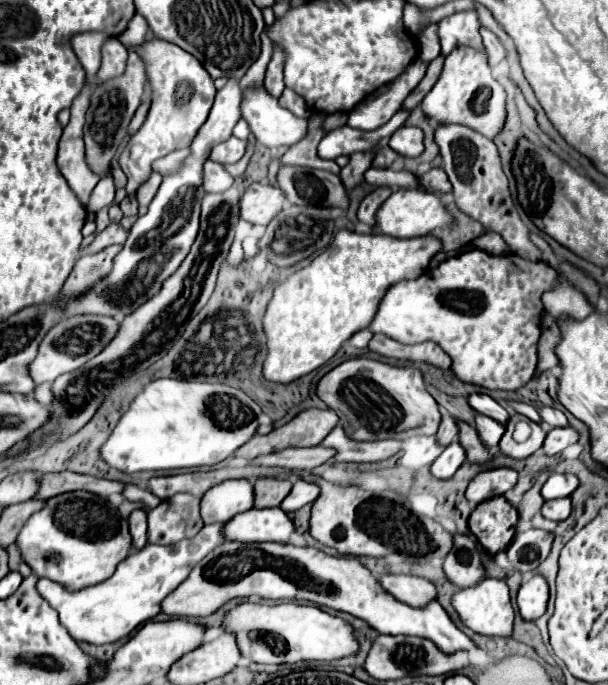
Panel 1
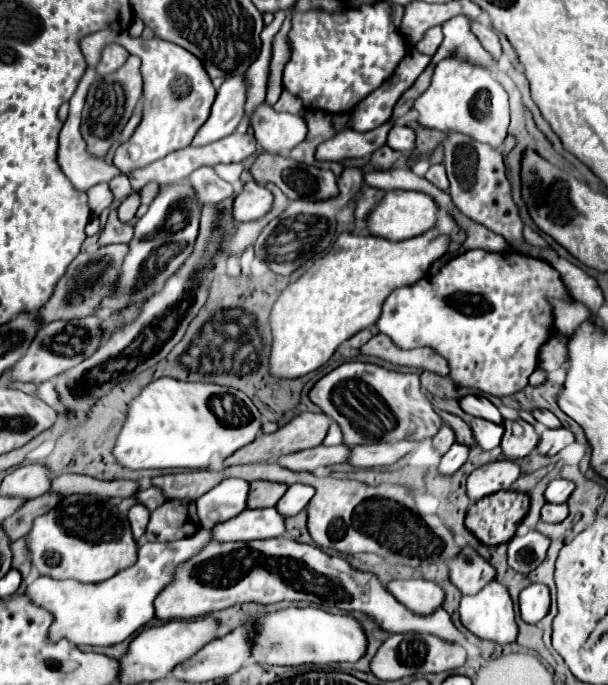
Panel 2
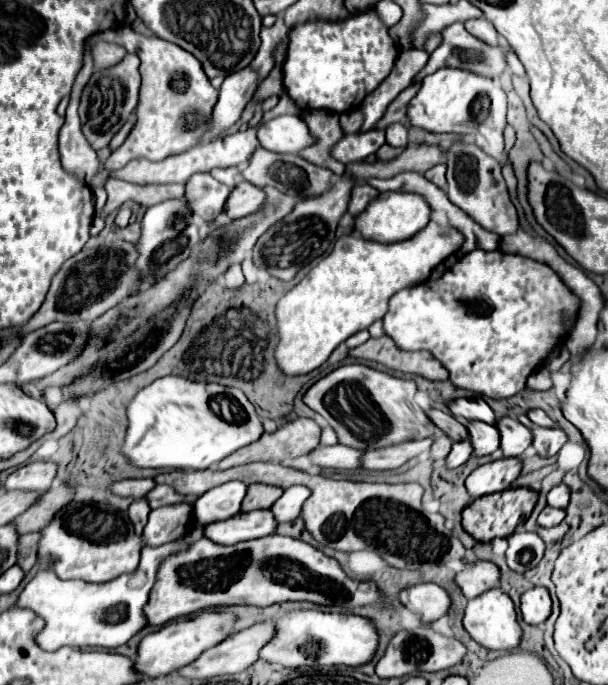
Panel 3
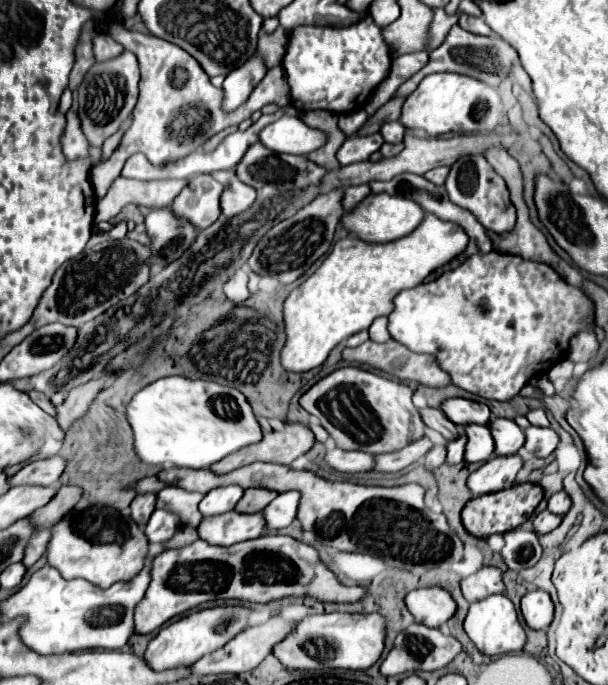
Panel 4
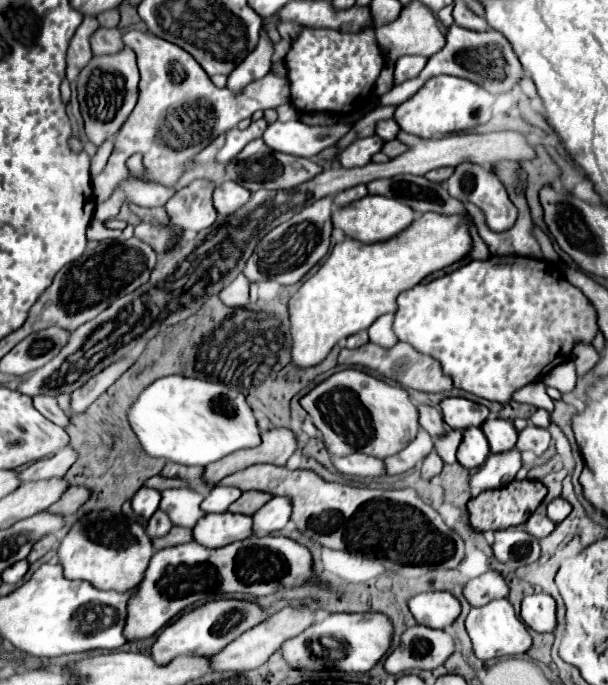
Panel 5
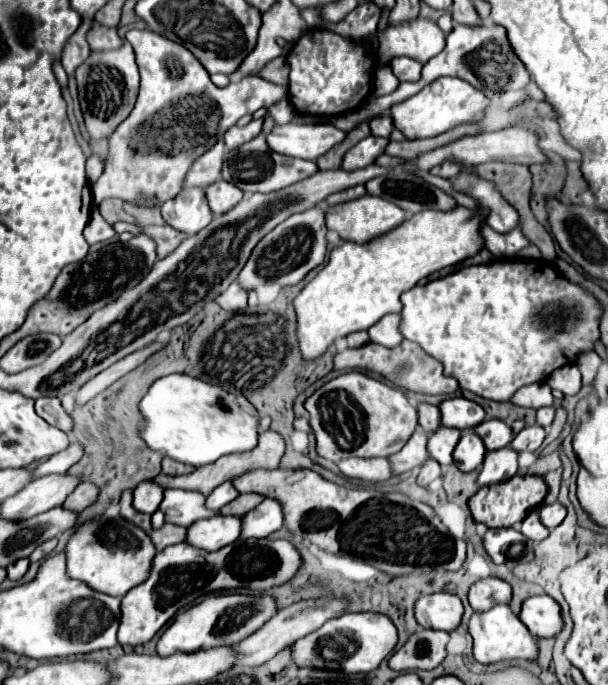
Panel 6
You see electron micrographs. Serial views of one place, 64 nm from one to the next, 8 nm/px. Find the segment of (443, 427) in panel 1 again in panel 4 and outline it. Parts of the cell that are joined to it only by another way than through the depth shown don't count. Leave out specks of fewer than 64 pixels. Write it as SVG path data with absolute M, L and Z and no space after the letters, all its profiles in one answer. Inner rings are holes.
M434 446L428 454L426 454L426 460L424 460L424 468L434 472L440 464L444 464L446 460L446 448L444 446Z

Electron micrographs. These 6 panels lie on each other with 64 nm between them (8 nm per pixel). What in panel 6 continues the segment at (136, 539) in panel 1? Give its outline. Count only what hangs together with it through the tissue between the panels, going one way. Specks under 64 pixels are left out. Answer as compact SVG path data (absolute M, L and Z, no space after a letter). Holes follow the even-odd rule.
M148 480L134 488L134 508L144 514L154 514L162 502L164 488L156 486L156 482Z

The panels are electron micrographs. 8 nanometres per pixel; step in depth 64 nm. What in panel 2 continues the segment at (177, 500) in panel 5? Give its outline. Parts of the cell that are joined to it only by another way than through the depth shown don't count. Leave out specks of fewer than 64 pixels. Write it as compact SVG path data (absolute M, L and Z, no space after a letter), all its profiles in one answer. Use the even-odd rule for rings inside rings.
M150 486L148 490L140 490L140 492L136 494L136 500L142 502L148 510L156 510L160 504L166 502L166 498L162 496L160 488L154 488L154 486Z

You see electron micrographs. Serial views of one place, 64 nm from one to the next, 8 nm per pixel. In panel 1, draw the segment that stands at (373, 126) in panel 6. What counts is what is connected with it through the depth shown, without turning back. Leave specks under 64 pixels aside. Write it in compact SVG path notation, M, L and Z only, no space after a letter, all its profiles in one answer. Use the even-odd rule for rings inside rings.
M402 126L398 128L392 136L390 136L390 148L406 158L414 158L420 156L424 150L422 144L422 130L420 128L408 128Z

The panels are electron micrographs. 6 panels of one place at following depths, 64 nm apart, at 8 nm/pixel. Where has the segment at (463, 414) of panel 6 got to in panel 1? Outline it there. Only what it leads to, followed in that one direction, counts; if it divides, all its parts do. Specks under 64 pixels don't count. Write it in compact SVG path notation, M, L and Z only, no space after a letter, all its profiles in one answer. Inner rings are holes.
M470 394L468 396L468 406L472 410L476 410L478 414L492 416L492 420L498 420L500 424L506 424L508 422L508 412L496 400L492 400L486 394Z

